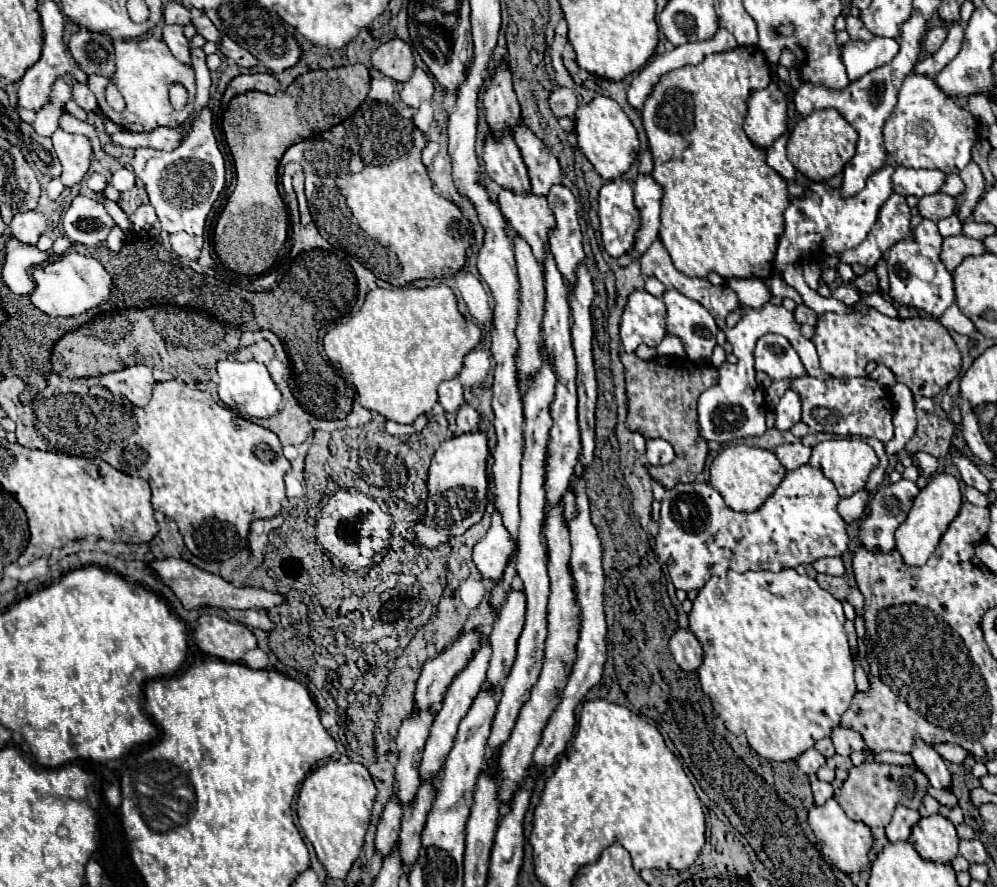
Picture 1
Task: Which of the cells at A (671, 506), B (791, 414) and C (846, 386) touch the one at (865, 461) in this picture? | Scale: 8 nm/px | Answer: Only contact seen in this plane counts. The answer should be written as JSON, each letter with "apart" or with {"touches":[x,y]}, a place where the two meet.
{"A":{"touches":[826,477]},"B":"apart","C":{"touches":[850,436]}}

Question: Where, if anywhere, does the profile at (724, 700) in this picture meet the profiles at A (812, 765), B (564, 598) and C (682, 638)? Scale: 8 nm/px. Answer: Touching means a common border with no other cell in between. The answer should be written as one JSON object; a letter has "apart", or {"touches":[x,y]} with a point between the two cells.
{"A":{"touches":[802,752]},"B":"apart","C":{"touches":[700,645]}}

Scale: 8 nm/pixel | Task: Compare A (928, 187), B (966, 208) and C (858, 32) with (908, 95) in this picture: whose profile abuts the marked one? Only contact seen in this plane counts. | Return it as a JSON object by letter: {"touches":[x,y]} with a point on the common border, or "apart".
{"A":{"touches":[921,168]},"B":{"touches":[964,166]},"C":"apart"}

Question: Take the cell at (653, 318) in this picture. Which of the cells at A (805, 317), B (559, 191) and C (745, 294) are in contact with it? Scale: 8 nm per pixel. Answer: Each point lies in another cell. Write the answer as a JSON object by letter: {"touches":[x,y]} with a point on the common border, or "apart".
{"A":"apart","B":"apart","C":"apart"}

